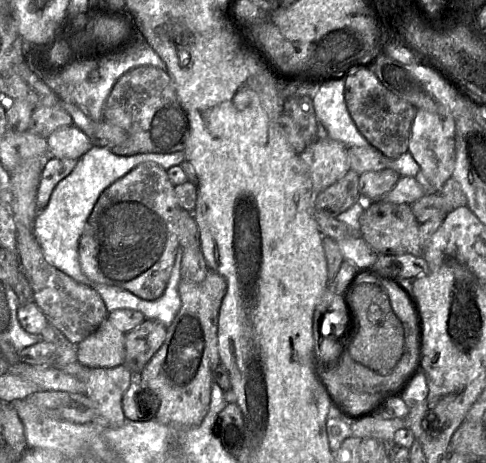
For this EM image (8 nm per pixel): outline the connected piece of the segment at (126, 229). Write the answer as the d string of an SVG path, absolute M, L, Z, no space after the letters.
M141 163L113 182L97 199L79 241L82 272L93 282L116 286L149 301L162 296L180 248L179 218L183 209L167 172L153 163Z

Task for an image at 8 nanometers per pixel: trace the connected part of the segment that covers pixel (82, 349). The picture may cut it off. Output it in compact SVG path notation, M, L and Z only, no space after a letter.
M107 319L76 345L78 361L89 367L113 368L124 364L125 334Z

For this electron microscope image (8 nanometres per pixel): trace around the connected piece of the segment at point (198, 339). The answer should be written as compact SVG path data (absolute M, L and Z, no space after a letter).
M209 269L206 278L199 283L180 281L179 283L179 294L181 297L181 307L173 322L167 327L167 333L165 341L159 350L153 355L148 364L140 373L139 377L137 377L139 383L143 387L144 390L147 390L153 393L159 400L159 407L155 413L155 420L158 422L169 425L171 427L193 427L199 425L204 417L206 416L209 405L211 401L211 392L212 392L212 384L214 382L213 379L213 370L214 368L220 364L219 360L219 352L218 352L218 320L219 320L219 311L222 304L222 300L226 293L227 284L225 279L215 271Z

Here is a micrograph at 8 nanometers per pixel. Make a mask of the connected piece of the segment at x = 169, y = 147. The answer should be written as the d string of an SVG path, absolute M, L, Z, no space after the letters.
M154 66L136 67L117 80L105 102L102 119L126 132L127 141L109 148L121 156L184 151L191 130L188 113L176 94L171 76L166 69Z

